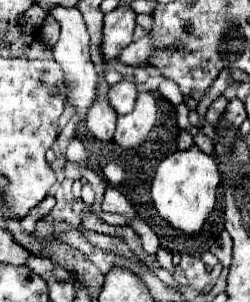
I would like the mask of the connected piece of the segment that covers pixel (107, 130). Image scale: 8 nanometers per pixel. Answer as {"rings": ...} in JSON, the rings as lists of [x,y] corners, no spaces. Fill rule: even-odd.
{"rings":[[[102,78],[102,82],[100,82],[100,88],[98,88],[98,100],[94,102],[94,106],[90,108],[90,112],[88,112],[88,116],[86,116],[86,128],[88,128],[88,132],[96,138],[96,140],[104,140],[104,142],[108,142],[108,140],[112,140],[114,138],[114,130],[116,130],[116,112],[114,110],[110,110],[110,106],[108,106],[108,100],[106,100],[106,92],[108,92],[108,84],[104,82],[104,78]]]}

